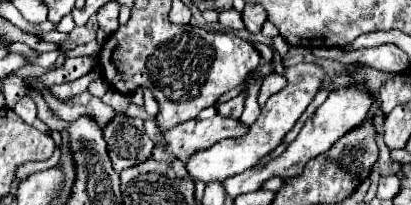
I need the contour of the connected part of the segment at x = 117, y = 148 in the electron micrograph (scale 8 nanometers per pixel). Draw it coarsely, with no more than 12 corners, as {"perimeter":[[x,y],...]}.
{"perimeter":[[134,117],[104,127],[118,173],[146,161],[154,143]]}

